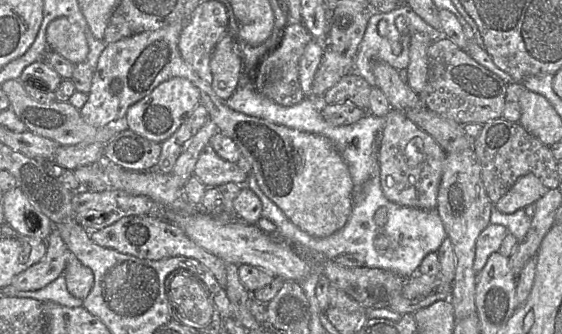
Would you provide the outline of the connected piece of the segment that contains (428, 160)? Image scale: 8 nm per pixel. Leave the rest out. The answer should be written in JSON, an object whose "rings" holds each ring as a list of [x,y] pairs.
{"rings":[[[391,108],[385,117],[379,143],[380,181],[384,196],[401,206],[435,209],[445,156],[446,152],[431,135],[403,112]]]}

